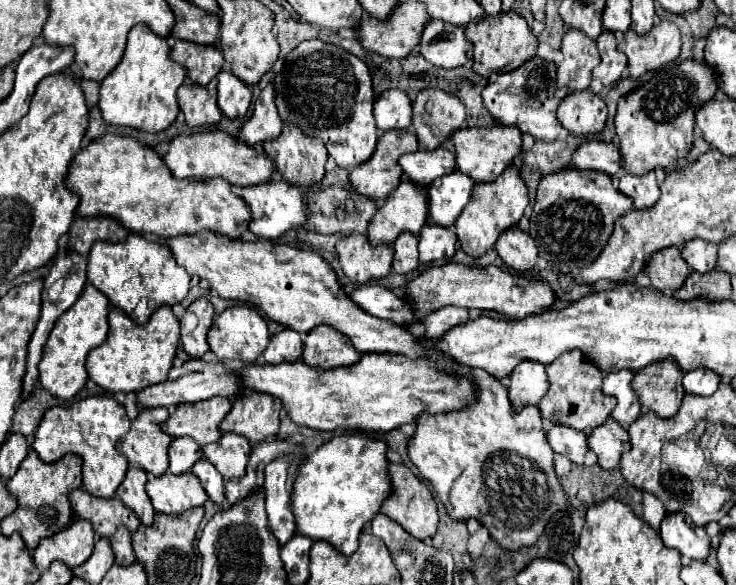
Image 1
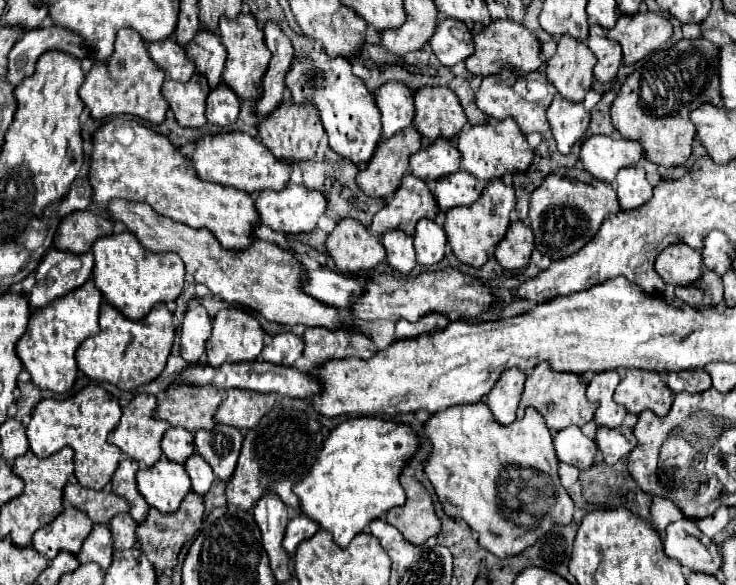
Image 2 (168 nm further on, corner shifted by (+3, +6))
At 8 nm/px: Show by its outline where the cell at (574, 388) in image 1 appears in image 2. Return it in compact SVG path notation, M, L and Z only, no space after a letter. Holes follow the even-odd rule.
M545 362L535 366L533 370L527 370L525 372L527 380L525 380L525 392L521 396L521 404L519 404L519 410L517 410L517 418L523 416L523 410L527 406L533 406L547 422L547 426L553 430L553 432L559 432L567 426L583 426L587 422L593 420L593 402L587 402L585 398L585 388L587 384L581 384L579 376L577 374L571 374L571 372L555 372L551 370Z

